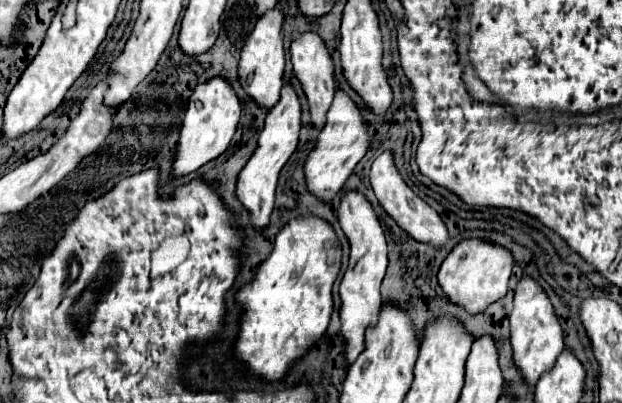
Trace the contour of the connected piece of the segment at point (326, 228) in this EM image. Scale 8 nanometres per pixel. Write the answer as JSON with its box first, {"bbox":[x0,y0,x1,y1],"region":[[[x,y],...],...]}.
{"bbox":[235,214,343,380],"region":[[[315,214],[297,216],[279,230],[273,252],[265,262],[261,262],[255,280],[237,292],[237,302],[245,312],[241,318],[241,332],[235,342],[235,354],[249,366],[253,374],[259,374],[267,380],[283,378],[289,370],[289,364],[305,354],[307,348],[325,334],[333,312],[331,292],[341,270],[341,256],[343,252],[335,230],[327,220]]]}

